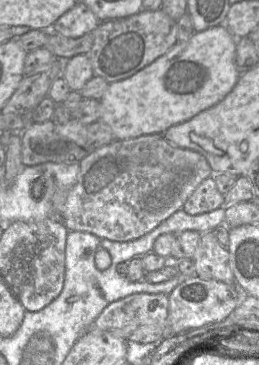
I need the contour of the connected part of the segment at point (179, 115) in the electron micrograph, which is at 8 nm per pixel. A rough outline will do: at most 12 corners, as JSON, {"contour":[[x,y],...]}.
{"contour":[[223,25],[109,83],[116,140],[162,134],[221,102],[241,73]]}

